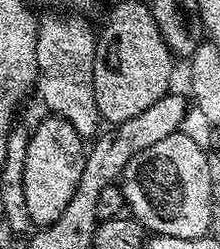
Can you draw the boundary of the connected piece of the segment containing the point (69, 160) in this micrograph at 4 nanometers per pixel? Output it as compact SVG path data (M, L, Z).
M45 115L37 126L32 126L27 143L27 167L23 167L23 192L27 195L27 215L34 226L50 225L63 215L71 195L75 195L75 187L79 187L86 152L86 142L67 119Z

